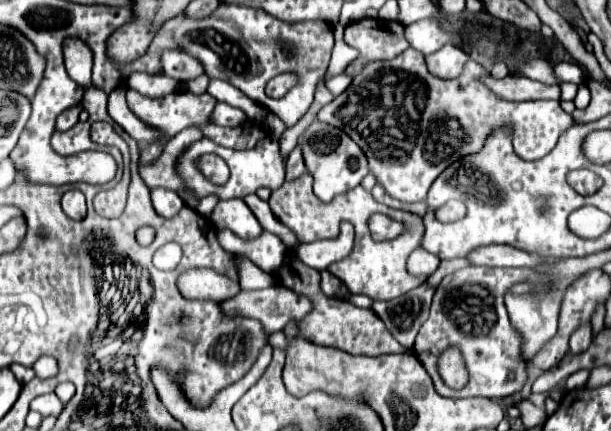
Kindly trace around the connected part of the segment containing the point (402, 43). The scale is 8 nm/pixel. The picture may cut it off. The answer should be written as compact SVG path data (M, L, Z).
M368 18L350 24L344 32L344 40L348 46L360 52L360 58L346 68L346 72L352 76L358 74L372 60L388 60L408 48L406 40L398 40L396 36L388 38L384 26L378 20Z

